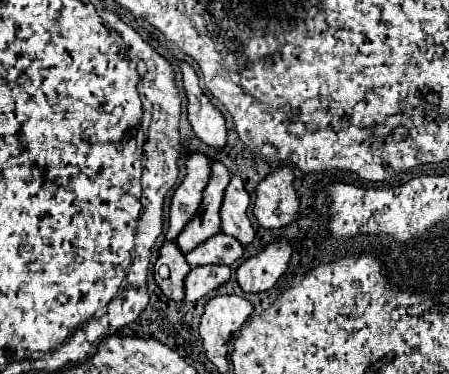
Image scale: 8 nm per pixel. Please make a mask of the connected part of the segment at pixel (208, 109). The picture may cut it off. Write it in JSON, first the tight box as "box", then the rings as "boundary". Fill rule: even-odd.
{"box":[181,63,227,151],"boundary":[[[181,63],[181,73],[183,73],[183,87],[185,87],[185,93],[189,99],[187,119],[195,131],[195,135],[205,145],[221,151],[227,143],[227,131],[225,131],[223,115],[211,105],[209,97],[203,95],[193,67],[187,63]]]}

